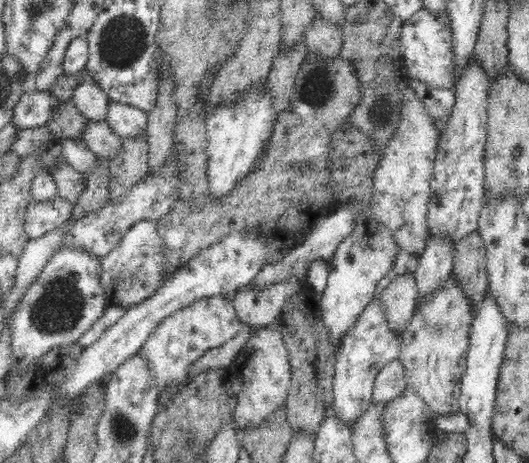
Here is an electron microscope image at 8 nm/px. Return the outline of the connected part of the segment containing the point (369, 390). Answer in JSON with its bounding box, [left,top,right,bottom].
[333,294,402,427]

